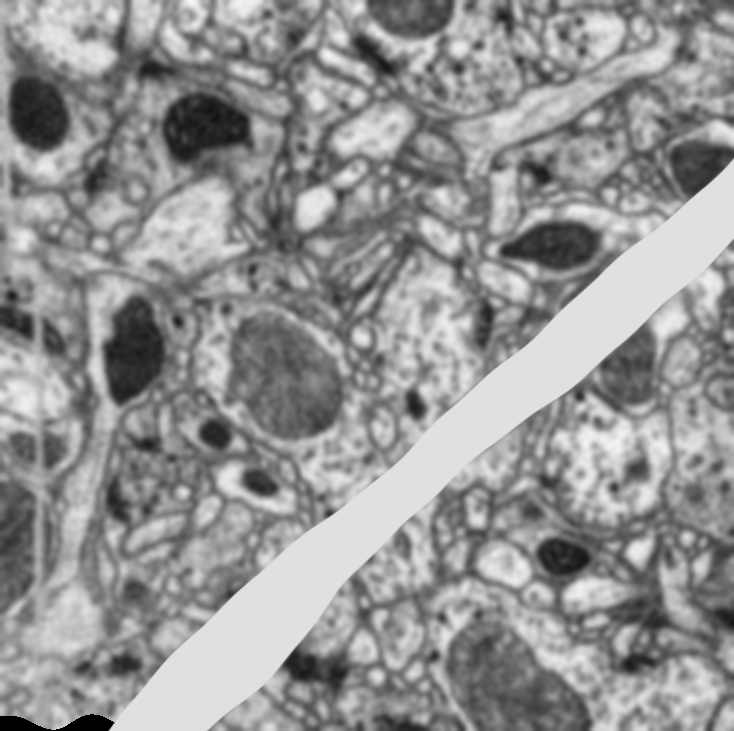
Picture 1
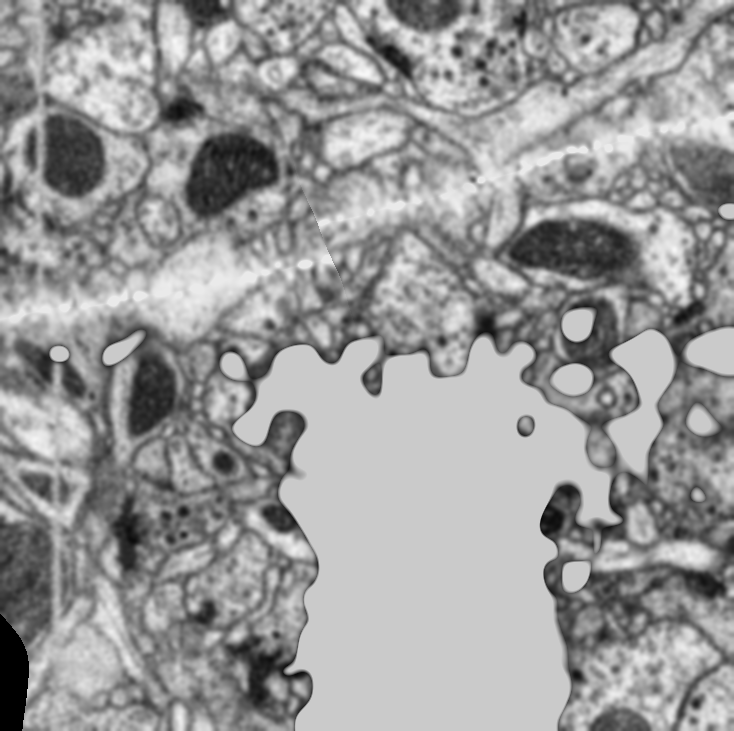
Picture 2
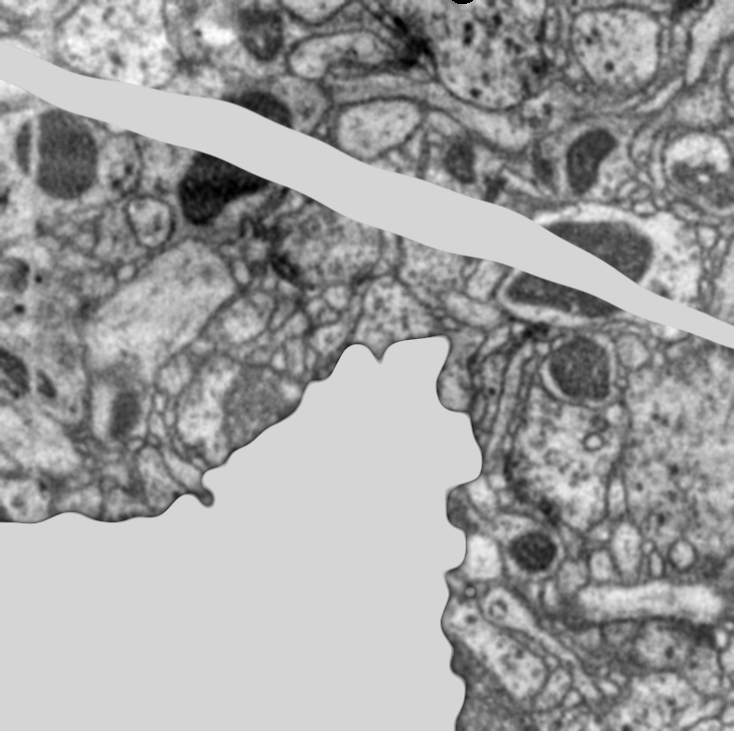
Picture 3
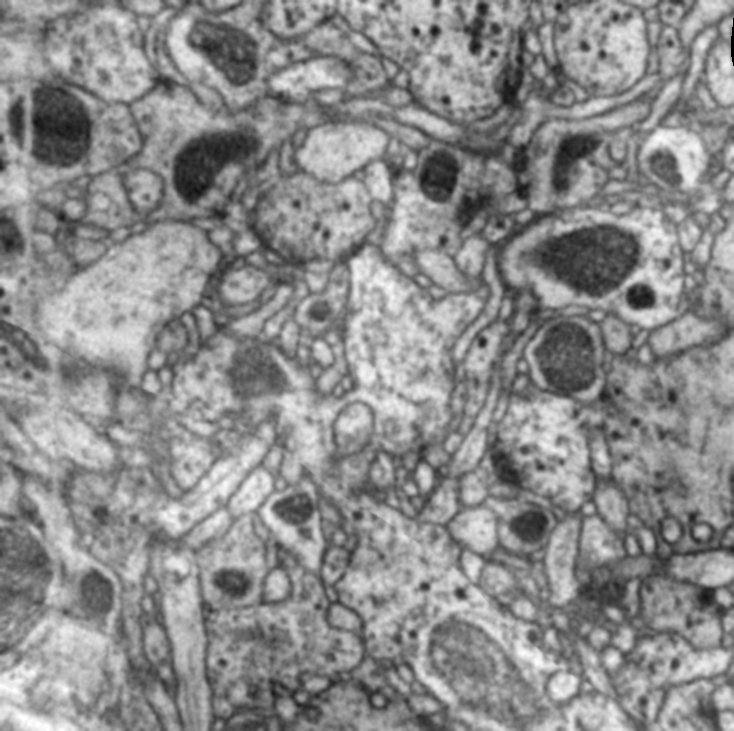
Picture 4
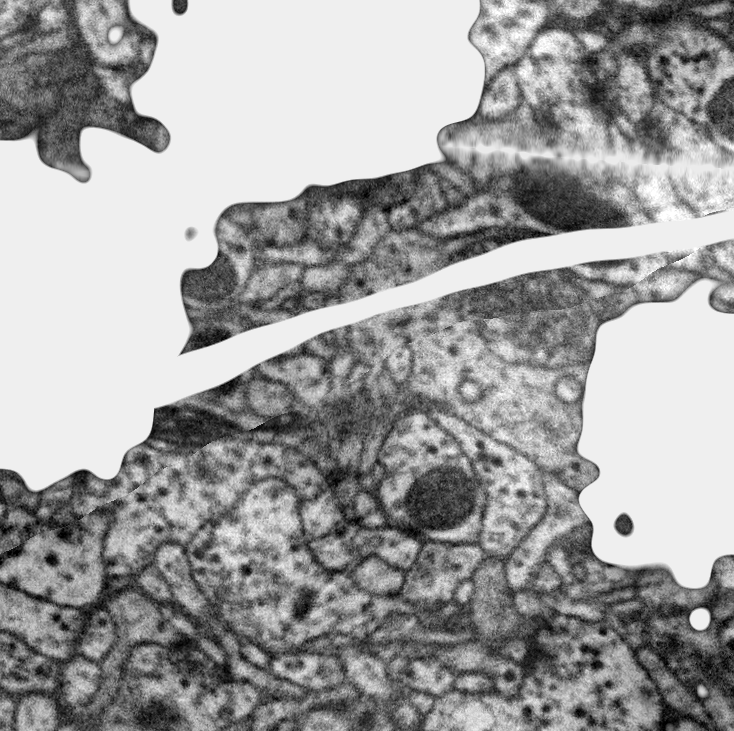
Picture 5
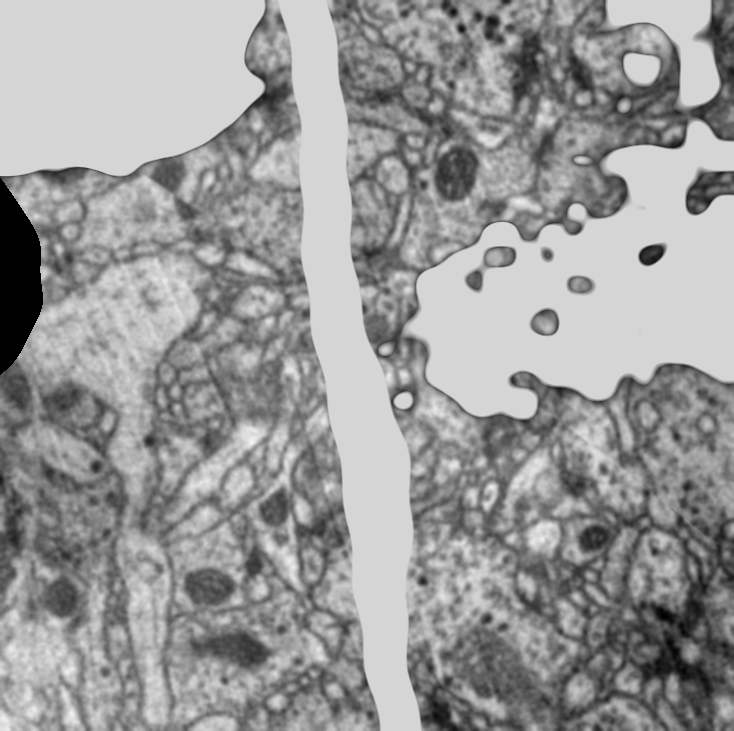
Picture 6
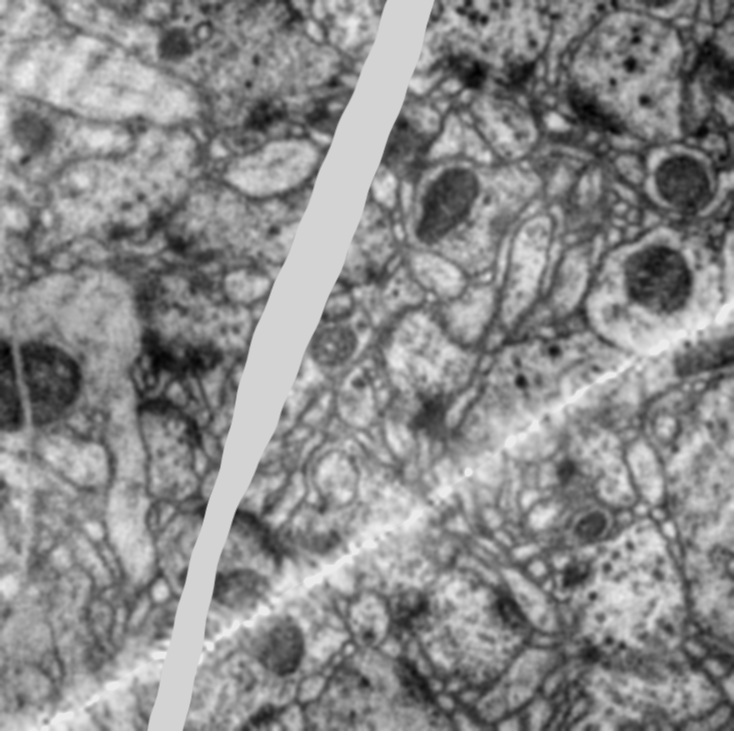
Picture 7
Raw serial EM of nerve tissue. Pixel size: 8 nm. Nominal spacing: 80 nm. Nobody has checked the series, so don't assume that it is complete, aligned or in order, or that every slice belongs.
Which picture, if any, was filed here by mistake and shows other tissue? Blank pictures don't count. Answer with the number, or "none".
5

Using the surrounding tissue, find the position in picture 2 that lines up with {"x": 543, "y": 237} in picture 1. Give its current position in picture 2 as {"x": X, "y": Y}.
{"x": 551, "y": 240}

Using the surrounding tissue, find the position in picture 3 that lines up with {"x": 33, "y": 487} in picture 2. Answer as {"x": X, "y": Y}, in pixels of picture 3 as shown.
{"x": 11, "y": 493}

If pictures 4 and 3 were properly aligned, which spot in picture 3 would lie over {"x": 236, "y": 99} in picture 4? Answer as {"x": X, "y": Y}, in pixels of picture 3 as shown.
{"x": 262, "y": 77}

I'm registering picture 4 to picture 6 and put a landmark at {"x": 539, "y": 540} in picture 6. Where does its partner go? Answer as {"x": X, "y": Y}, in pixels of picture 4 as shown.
{"x": 476, "y": 527}

